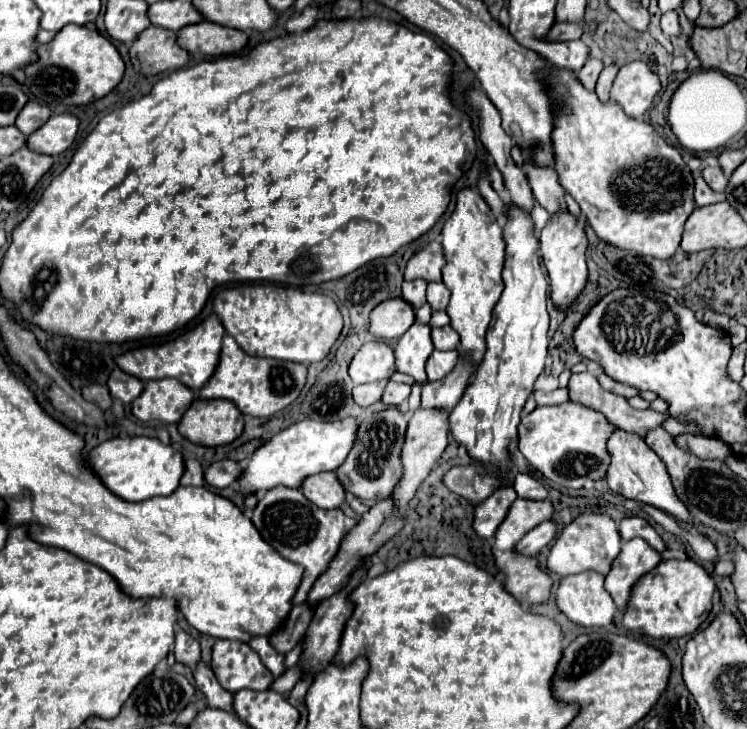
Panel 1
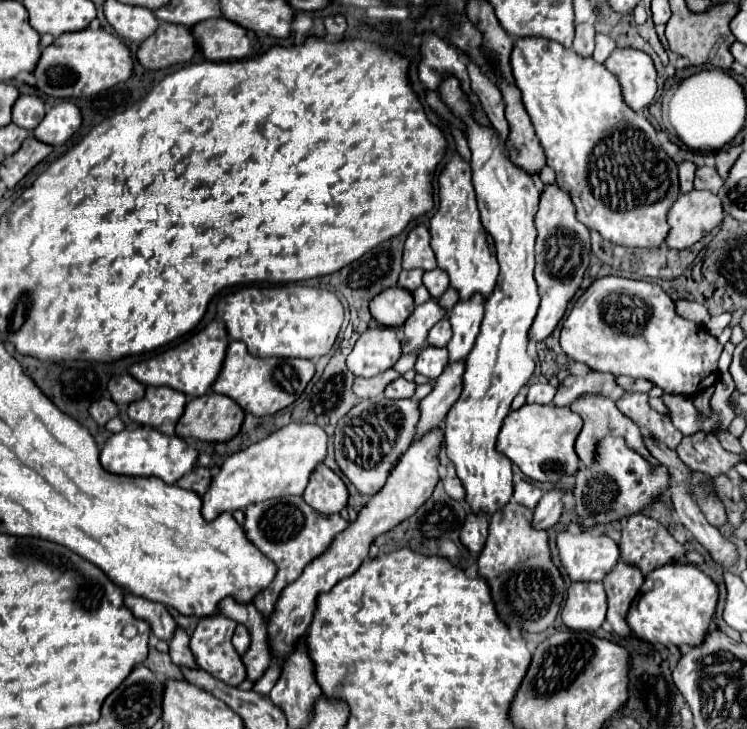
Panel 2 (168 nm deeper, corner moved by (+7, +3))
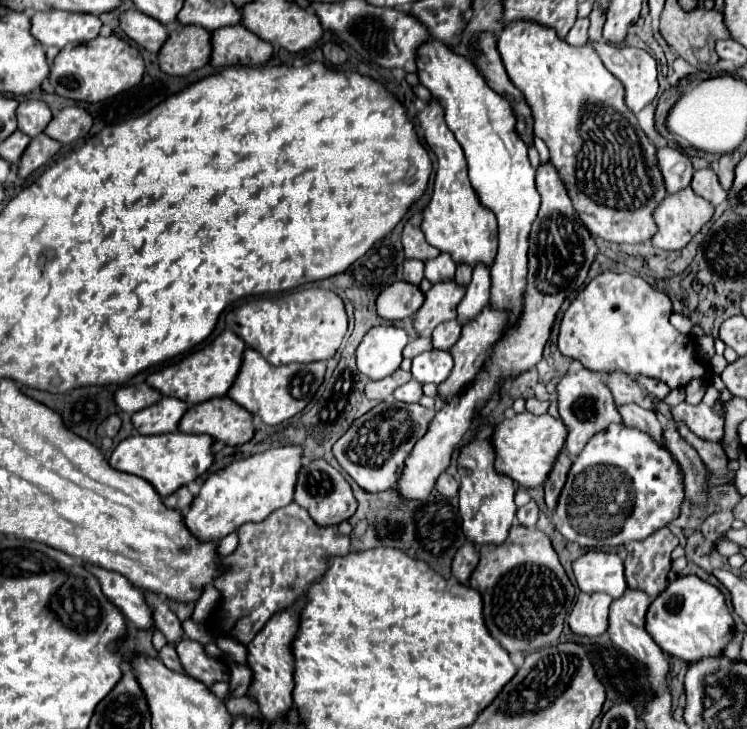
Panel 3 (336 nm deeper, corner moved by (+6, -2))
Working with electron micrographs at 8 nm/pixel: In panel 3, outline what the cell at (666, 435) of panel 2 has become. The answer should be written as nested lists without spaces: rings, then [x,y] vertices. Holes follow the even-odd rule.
[[[610,372],[606,386],[610,388],[616,404],[634,402],[638,406],[646,406],[648,410],[654,410],[654,398],[644,392],[644,388],[636,382],[636,378],[622,372]]]

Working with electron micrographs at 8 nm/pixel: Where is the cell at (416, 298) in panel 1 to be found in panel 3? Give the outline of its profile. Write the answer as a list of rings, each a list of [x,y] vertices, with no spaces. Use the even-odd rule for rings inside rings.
[[[406,260],[404,262],[404,280],[420,284],[424,278],[424,264],[420,260]]]

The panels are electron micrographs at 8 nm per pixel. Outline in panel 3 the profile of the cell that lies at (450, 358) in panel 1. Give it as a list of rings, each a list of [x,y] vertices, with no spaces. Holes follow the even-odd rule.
[[[428,350],[412,360],[412,376],[420,384],[442,384],[452,372],[452,356],[442,350]]]

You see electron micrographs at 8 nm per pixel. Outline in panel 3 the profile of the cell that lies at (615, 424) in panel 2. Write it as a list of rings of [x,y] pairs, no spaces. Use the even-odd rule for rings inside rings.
[[[586,368],[578,370],[576,374],[568,372],[556,386],[556,400],[558,400],[560,418],[568,428],[566,450],[570,450],[570,454],[578,454],[582,446],[592,438],[592,434],[602,430],[602,426],[608,426],[610,422],[622,422],[622,418],[618,418],[614,398],[610,390],[606,390],[606,384],[600,372],[592,372]]]

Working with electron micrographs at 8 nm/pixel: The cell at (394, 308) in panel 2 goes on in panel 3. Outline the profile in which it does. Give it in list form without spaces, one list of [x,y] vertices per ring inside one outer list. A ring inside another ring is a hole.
[[[398,280],[386,290],[376,300],[376,310],[382,318],[386,320],[402,320],[418,312],[418,308],[424,304],[424,292],[420,286]]]

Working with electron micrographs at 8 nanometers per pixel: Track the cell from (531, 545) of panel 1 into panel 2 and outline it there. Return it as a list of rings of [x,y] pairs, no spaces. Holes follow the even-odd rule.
[[[553,489],[541,497],[541,501],[537,503],[537,507],[533,511],[533,529],[545,529],[547,531],[559,521],[561,509],[563,509],[561,495],[563,495],[563,491]]]

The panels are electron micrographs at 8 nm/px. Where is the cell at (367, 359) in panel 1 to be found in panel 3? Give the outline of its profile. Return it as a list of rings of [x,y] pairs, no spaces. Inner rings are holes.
[[[374,326],[362,338],[356,350],[356,364],[362,374],[372,380],[390,376],[400,368],[402,350],[408,344],[408,334],[398,326]]]

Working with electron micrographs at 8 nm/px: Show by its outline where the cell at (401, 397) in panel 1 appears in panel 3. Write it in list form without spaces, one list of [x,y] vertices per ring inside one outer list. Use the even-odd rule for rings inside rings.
[[[410,380],[394,392],[394,398],[400,402],[418,402],[422,398],[422,384],[416,380]]]

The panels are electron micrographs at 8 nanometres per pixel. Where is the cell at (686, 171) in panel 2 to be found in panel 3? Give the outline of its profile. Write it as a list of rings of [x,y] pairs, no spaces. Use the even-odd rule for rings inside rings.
[[[664,146],[664,148],[656,148],[656,158],[658,158],[658,166],[660,166],[668,194],[674,194],[690,186],[694,166],[686,154],[682,154],[676,148]]]

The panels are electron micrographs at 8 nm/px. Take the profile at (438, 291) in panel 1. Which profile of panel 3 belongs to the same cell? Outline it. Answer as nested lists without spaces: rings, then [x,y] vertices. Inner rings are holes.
[[[438,254],[436,258],[426,260],[424,276],[434,284],[434,282],[440,282],[442,278],[454,278],[454,270],[456,270],[456,264],[454,264],[452,256],[450,254]]]

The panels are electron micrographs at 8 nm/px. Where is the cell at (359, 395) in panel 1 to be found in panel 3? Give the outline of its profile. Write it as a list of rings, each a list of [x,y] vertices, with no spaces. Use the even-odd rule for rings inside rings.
[[[398,368],[394,374],[382,378],[382,380],[376,380],[376,382],[368,382],[366,384],[366,396],[372,398],[372,400],[388,400],[392,396],[392,392],[406,384],[408,380],[412,380],[412,374],[410,372],[404,372],[402,368]]]

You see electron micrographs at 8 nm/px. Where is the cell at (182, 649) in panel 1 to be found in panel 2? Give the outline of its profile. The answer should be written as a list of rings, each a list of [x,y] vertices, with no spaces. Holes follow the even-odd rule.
[[[125,595],[125,603],[133,611],[135,617],[145,619],[145,621],[151,623],[151,631],[157,639],[163,639],[167,643],[173,639],[177,623],[173,621],[173,617],[169,615],[165,605],[147,601],[147,599],[137,597],[137,595]]]

